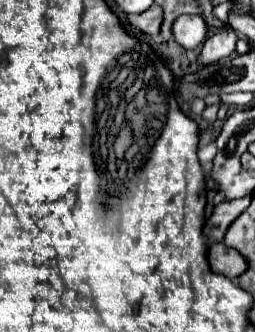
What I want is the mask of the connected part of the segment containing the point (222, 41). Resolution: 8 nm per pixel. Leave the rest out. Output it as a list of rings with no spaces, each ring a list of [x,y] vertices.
[[[214,32],[202,46],[202,52],[198,54],[196,62],[200,66],[206,66],[206,64],[214,64],[222,58],[230,58],[234,54],[234,48],[236,48],[236,34],[234,32]]]

